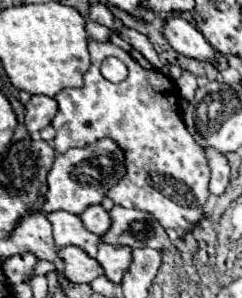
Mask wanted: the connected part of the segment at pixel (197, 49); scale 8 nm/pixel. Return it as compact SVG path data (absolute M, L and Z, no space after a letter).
M172 17L164 27L164 35L166 35L168 43L172 45L172 49L178 51L180 55L218 65L216 49L210 43L206 43L204 35L186 19Z

